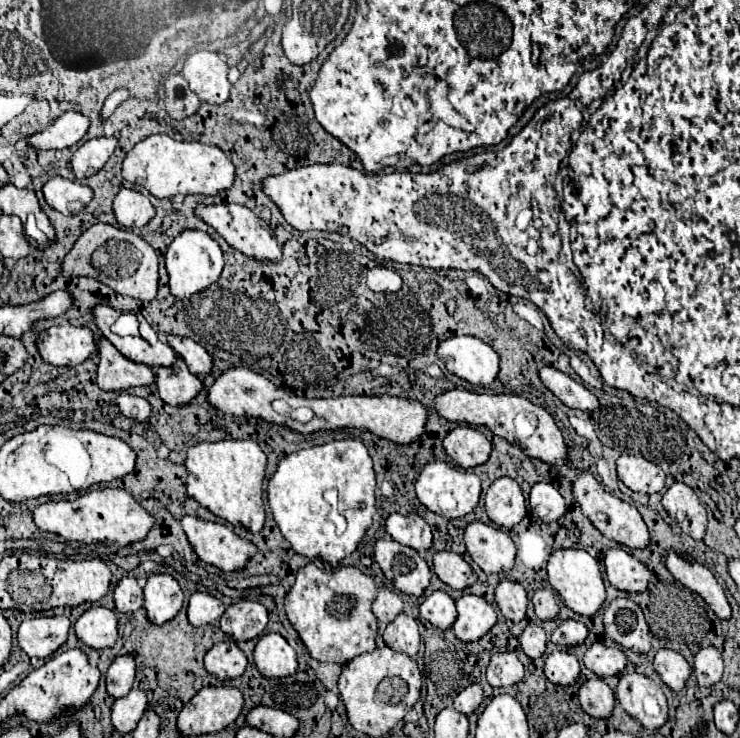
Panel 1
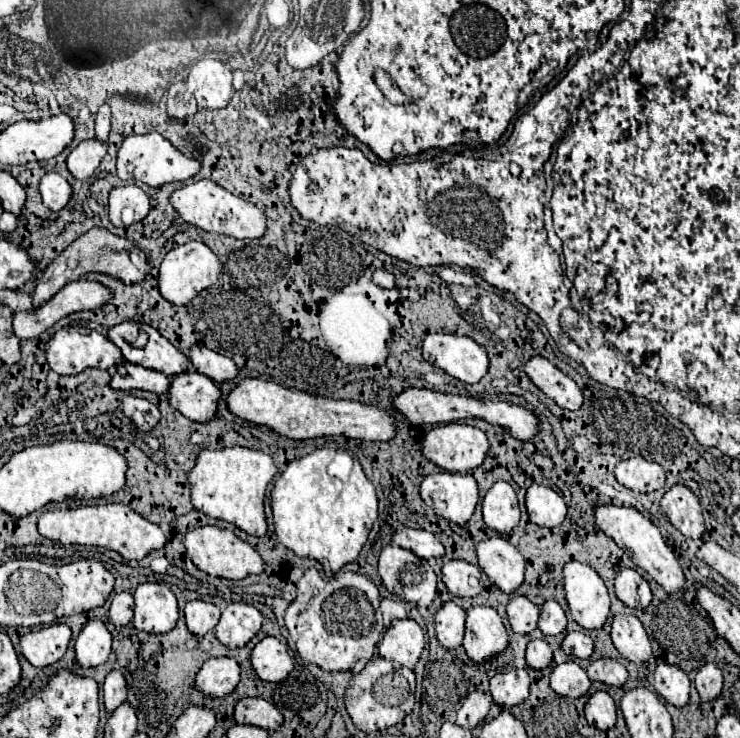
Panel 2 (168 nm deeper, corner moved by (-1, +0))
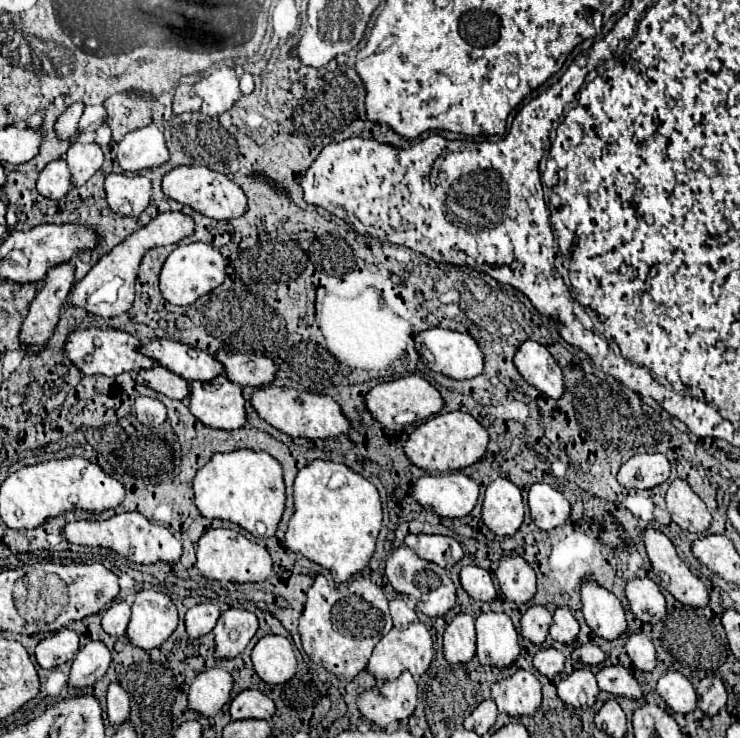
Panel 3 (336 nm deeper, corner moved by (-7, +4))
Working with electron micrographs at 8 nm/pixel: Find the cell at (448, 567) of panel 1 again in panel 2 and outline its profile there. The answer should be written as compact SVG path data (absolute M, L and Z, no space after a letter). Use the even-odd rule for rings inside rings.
M461 559L445 561L441 575L447 589L457 597L475 597L483 589L481 569Z

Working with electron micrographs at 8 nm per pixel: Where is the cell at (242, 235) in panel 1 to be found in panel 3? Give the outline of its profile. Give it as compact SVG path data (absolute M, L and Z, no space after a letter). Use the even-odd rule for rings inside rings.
M179 165L171 169L167 175L163 175L163 193L165 197L179 201L183 205L193 207L195 211L211 217L211 219L231 219L239 217L247 209L247 199L245 193L239 185L235 185L231 179L227 179L223 173L211 171L209 167L195 167L195 165Z

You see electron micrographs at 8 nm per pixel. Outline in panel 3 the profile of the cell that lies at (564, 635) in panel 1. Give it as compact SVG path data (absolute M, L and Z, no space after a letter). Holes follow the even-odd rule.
M583 645L575 649L573 659L583 665L601 665L605 661L605 653L597 645Z

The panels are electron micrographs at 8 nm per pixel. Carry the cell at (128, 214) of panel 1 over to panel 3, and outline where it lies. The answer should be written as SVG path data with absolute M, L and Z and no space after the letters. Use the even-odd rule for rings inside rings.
M109 173L105 177L107 205L121 215L139 215L149 207L151 181L145 175Z

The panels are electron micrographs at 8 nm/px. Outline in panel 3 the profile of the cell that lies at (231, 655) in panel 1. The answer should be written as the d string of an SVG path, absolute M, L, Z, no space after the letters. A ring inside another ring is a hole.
M221 667L207 669L195 677L189 689L187 707L199 715L211 719L227 701L231 693L233 679Z

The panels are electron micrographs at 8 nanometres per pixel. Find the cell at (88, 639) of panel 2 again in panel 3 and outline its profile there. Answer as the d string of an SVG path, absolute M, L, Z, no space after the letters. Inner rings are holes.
M89 641L73 659L67 685L73 689L83 689L95 685L107 671L111 663L111 653L101 641Z

